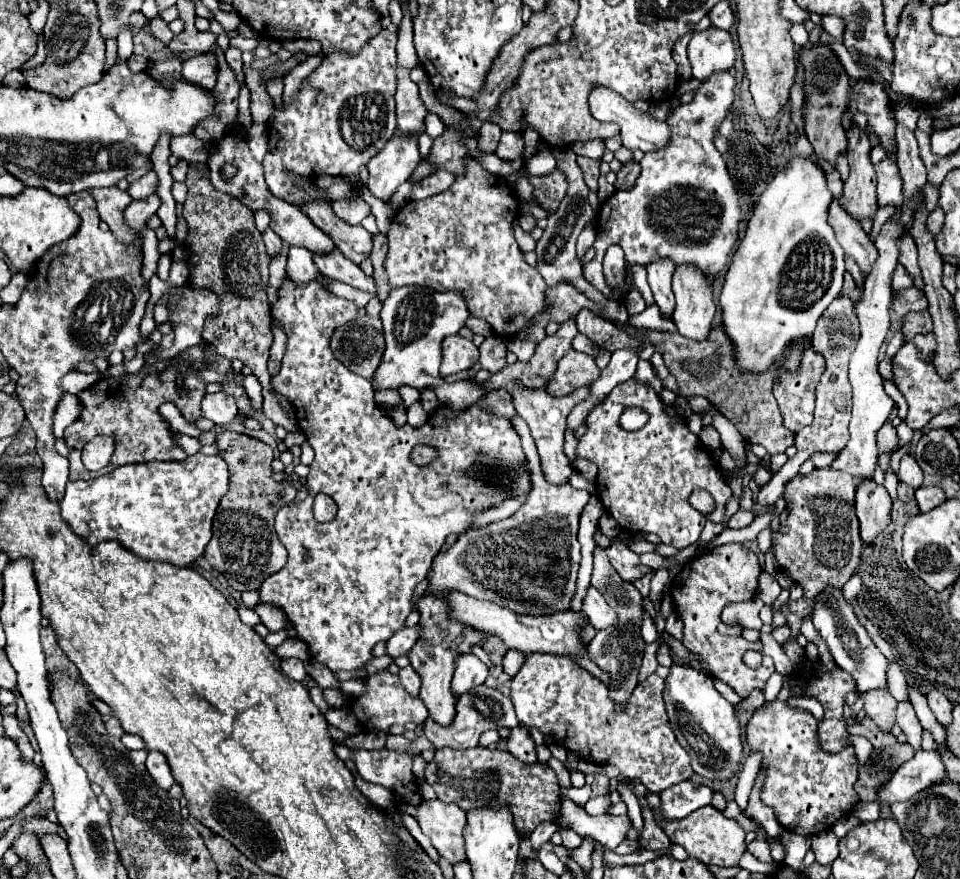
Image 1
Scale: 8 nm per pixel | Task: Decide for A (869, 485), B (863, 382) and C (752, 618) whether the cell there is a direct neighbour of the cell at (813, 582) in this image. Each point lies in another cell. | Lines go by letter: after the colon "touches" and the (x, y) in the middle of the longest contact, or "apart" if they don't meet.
A: touches (855, 512)
B: touches (844, 472)
C: apart

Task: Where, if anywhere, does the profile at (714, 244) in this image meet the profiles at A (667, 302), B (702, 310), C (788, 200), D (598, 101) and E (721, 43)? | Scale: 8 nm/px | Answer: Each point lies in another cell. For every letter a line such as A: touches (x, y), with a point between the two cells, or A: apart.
A: touches (663, 258)
B: touches (697, 267)
C: touches (732, 252)
D: touches (666, 143)
E: touches (717, 72)

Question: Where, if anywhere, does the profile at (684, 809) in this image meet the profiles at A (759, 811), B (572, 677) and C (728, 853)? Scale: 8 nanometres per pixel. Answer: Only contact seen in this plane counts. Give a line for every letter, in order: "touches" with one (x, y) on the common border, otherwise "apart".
A: apart
B: touches (674, 785)
C: touches (681, 818)

